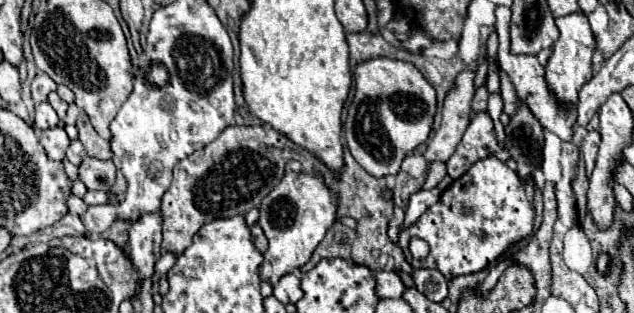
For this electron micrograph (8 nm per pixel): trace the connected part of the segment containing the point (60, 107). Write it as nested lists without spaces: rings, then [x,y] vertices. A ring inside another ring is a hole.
[[[52,91],[52,93],[48,95],[48,103],[54,107],[54,111],[58,113],[58,117],[60,117],[60,119],[64,119],[64,117],[66,117],[66,109],[68,109],[68,105],[66,105],[58,95],[56,95],[56,91]]]

